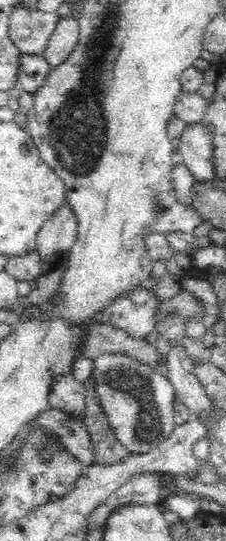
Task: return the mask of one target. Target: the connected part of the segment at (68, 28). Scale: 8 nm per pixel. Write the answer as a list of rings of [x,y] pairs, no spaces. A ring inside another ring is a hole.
[[[72,16],[61,18],[50,36],[48,47],[45,49],[44,57],[53,67],[65,62],[65,59],[73,52],[80,37],[80,24]]]

